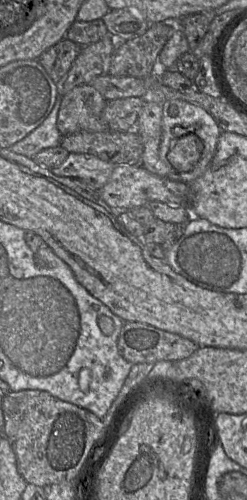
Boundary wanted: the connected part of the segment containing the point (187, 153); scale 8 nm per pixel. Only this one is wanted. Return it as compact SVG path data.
M189 133L172 141L167 159L177 173L191 171L200 160L203 142L194 133Z

